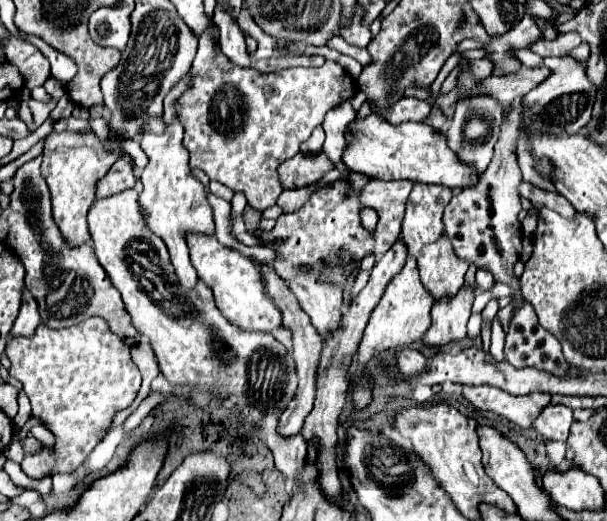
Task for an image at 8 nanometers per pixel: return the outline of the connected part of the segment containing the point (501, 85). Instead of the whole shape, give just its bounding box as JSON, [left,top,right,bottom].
[483,65,549,103]

